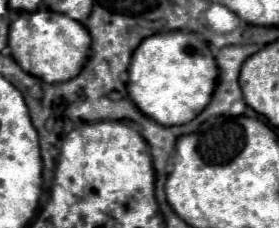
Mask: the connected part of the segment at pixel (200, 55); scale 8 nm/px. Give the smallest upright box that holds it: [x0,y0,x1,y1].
[127,31,218,127]

